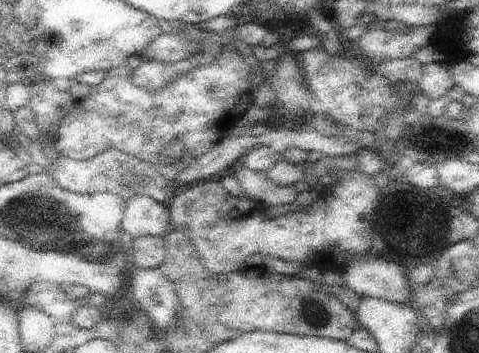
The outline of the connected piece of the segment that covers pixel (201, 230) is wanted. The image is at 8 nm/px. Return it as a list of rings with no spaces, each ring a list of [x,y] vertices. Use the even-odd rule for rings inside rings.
[[[371,180],[371,194],[349,194],[348,196],[338,196],[333,194],[322,194],[319,201],[313,203],[313,212],[305,212],[305,208],[293,210],[275,218],[268,218],[265,215],[266,206],[254,201],[247,195],[244,197],[234,197],[223,188],[219,181],[198,182],[191,188],[185,188],[169,202],[170,228],[179,231],[189,237],[189,240],[196,248],[201,262],[213,274],[234,272],[247,267],[246,258],[253,256],[253,253],[270,254],[279,260],[291,262],[301,262],[303,266],[320,268],[325,272],[334,270],[342,272],[347,262],[353,257],[369,252],[372,247],[371,217],[373,204],[377,200],[377,188]]]

